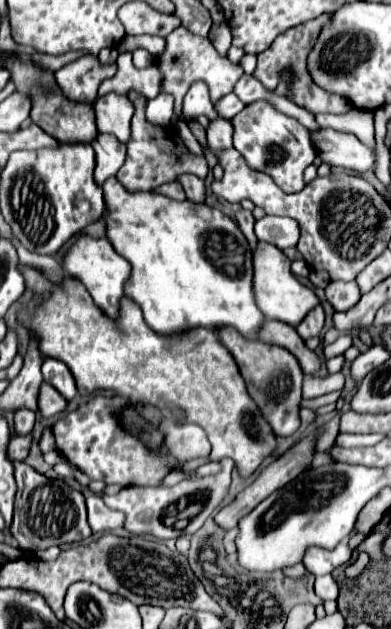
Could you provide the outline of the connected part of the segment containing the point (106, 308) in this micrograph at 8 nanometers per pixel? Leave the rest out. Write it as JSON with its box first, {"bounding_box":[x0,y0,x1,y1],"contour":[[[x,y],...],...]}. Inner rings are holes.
{"bounding_box":[61,234,131,318],"contour":[[[81,234],[73,242],[73,248],[69,248],[69,252],[65,252],[65,256],[61,260],[61,266],[63,266],[63,270],[67,274],[71,274],[79,282],[83,282],[83,286],[91,294],[93,302],[105,314],[109,314],[113,318],[117,316],[117,312],[119,312],[119,300],[125,296],[123,286],[125,286],[131,270],[129,270],[129,262],[113,250],[113,246],[111,246],[111,242],[107,238],[93,238],[93,236]]]}

